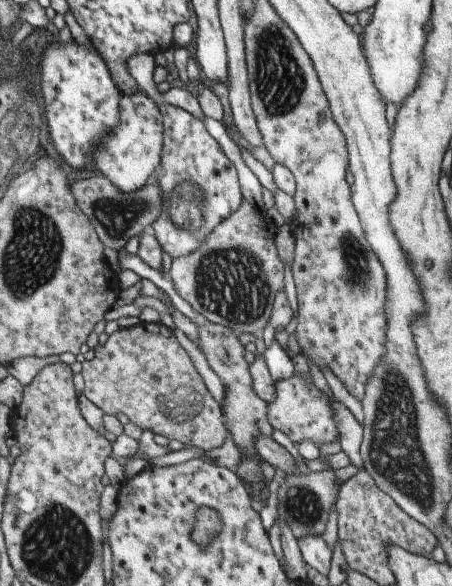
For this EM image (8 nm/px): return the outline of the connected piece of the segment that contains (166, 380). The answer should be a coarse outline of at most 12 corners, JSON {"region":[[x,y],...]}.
{"region":[[161,323],[114,332],[82,363],[107,415],[205,452],[228,430]]}

